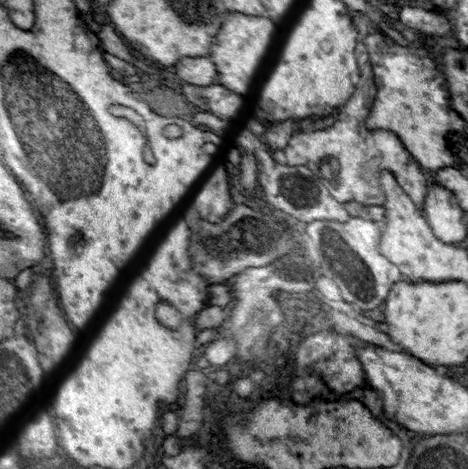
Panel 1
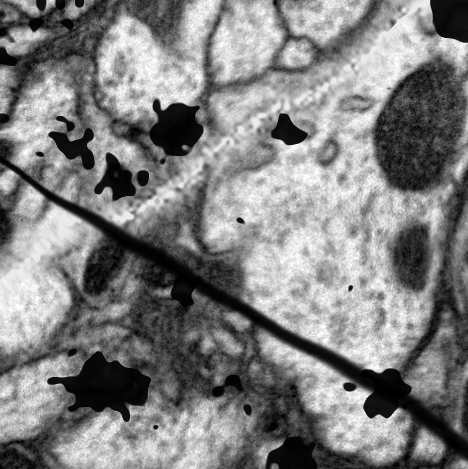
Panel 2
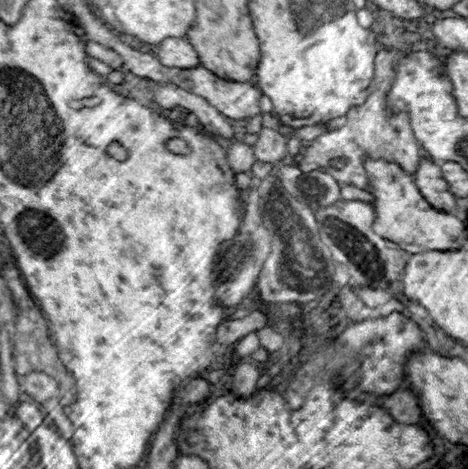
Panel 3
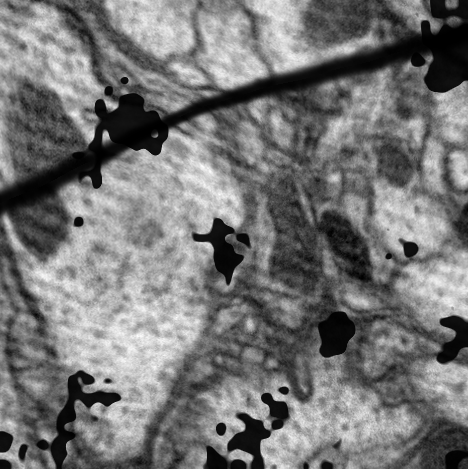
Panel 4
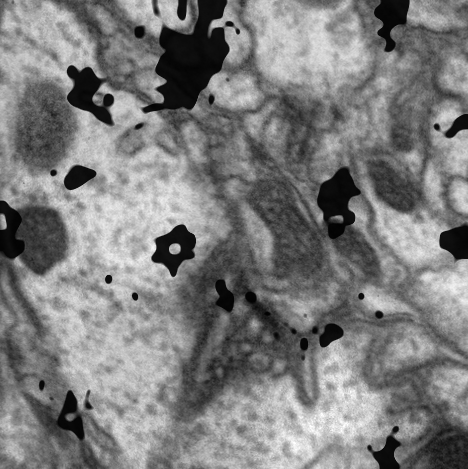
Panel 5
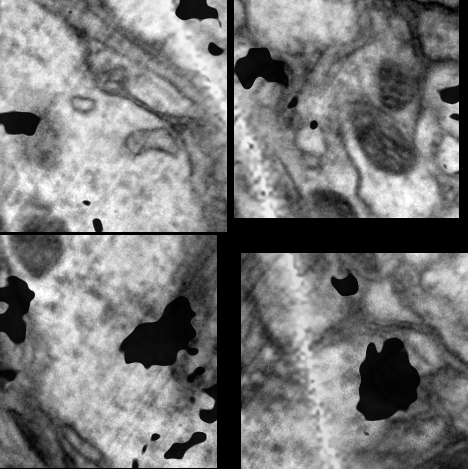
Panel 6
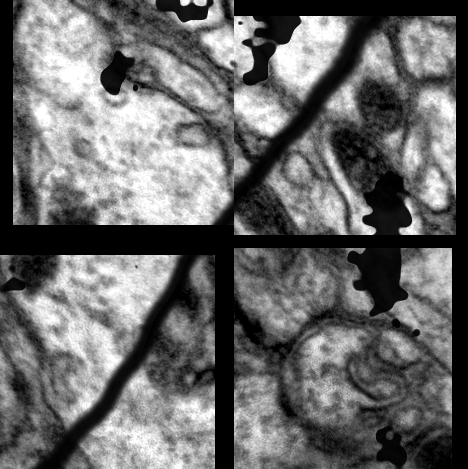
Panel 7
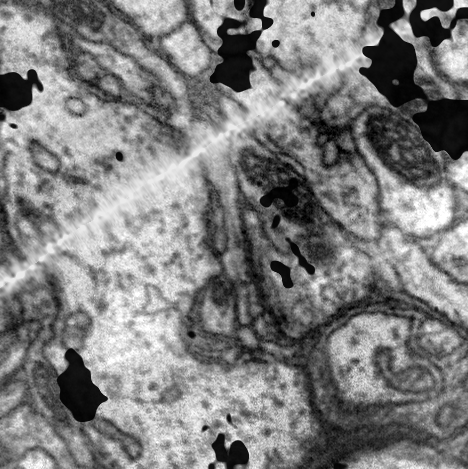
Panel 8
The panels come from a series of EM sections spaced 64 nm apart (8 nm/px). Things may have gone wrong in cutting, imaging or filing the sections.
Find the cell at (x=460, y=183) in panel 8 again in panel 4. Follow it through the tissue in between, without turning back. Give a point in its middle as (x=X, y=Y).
(x=462, y=177)

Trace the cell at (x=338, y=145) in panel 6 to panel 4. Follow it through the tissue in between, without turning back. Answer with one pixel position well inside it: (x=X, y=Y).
(x=354, y=183)

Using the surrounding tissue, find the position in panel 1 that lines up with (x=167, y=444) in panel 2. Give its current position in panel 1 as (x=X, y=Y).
(x=304, y=439)

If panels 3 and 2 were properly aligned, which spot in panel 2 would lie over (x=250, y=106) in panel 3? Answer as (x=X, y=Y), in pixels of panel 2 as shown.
(x=210, y=110)

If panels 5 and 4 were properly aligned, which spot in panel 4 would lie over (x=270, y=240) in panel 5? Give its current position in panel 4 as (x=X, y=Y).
(x=273, y=236)

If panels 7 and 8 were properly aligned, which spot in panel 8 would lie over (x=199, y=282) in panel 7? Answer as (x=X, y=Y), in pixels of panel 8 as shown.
(x=234, y=269)

